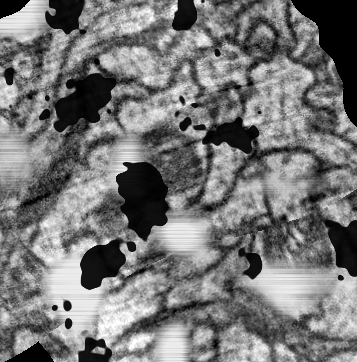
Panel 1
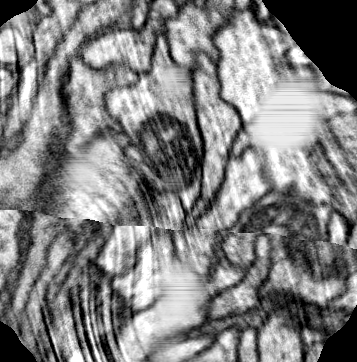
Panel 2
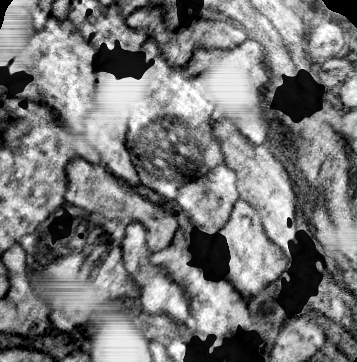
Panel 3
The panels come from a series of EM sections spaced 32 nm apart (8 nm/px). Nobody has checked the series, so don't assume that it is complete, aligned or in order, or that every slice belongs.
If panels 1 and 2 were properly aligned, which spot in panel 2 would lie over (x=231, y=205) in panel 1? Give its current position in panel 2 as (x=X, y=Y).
(x=224, y=200)

